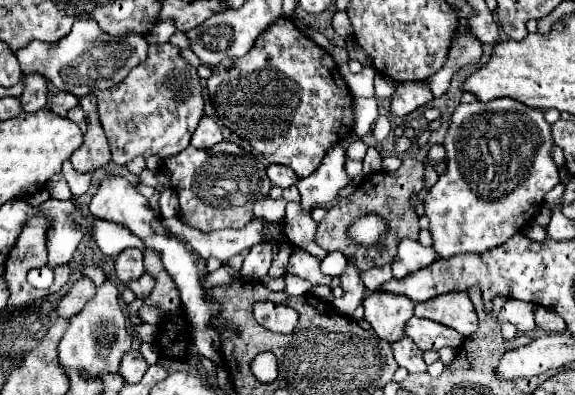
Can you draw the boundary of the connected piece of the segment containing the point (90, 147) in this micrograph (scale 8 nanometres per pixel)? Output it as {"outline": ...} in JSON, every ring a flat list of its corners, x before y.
{"outline":[[92,94,82,96,80,106,84,108,88,130,84,134,84,144,70,156,70,162,78,174,86,174,110,162,110,148,108,148,108,140,98,118,96,98]]}

